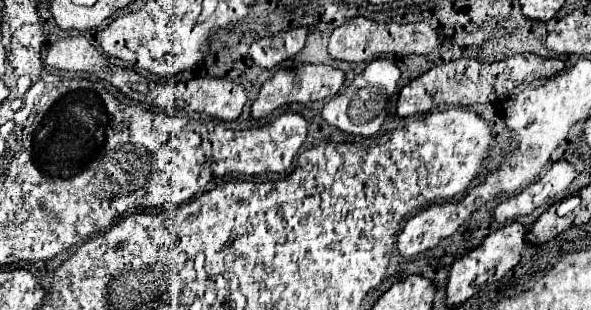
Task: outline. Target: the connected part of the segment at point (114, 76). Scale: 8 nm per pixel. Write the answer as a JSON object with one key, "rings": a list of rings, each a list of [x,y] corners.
{"rings":[[[65,37],[55,41],[45,57],[45,63],[61,69],[61,71],[81,71],[81,73],[91,73],[107,83],[111,83],[113,87],[117,87],[121,93],[125,93],[127,97],[135,99],[135,101],[147,101],[145,95],[141,97],[141,93],[133,91],[129,87],[129,81],[141,79],[141,75],[137,75],[133,69],[125,69],[125,67],[115,67],[107,57],[103,57],[89,39],[85,37]]]}

